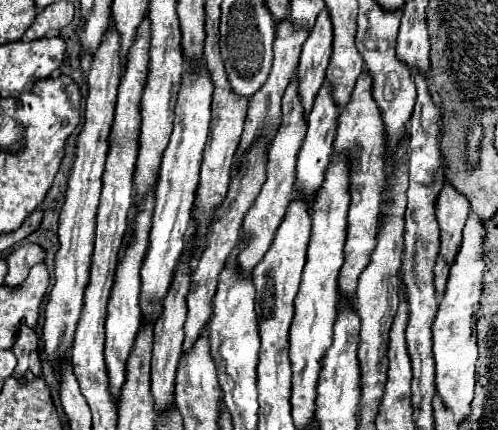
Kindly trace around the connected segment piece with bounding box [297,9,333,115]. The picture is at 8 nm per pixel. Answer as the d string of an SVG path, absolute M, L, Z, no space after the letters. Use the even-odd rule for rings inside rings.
M323 9L315 21L315 27L309 31L307 41L303 43L301 59L299 59L299 97L309 115L315 93L325 81L325 69L331 57L331 41L333 41L333 25L331 15Z

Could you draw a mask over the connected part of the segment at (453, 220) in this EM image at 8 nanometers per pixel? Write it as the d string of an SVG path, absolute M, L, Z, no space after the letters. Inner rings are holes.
M445 183L443 191L439 193L439 203L435 213L441 227L441 251L435 265L435 287L437 293L443 295L449 269L455 261L459 243L462 241L463 223L467 221L469 215L469 201L465 195L455 191L451 183Z

